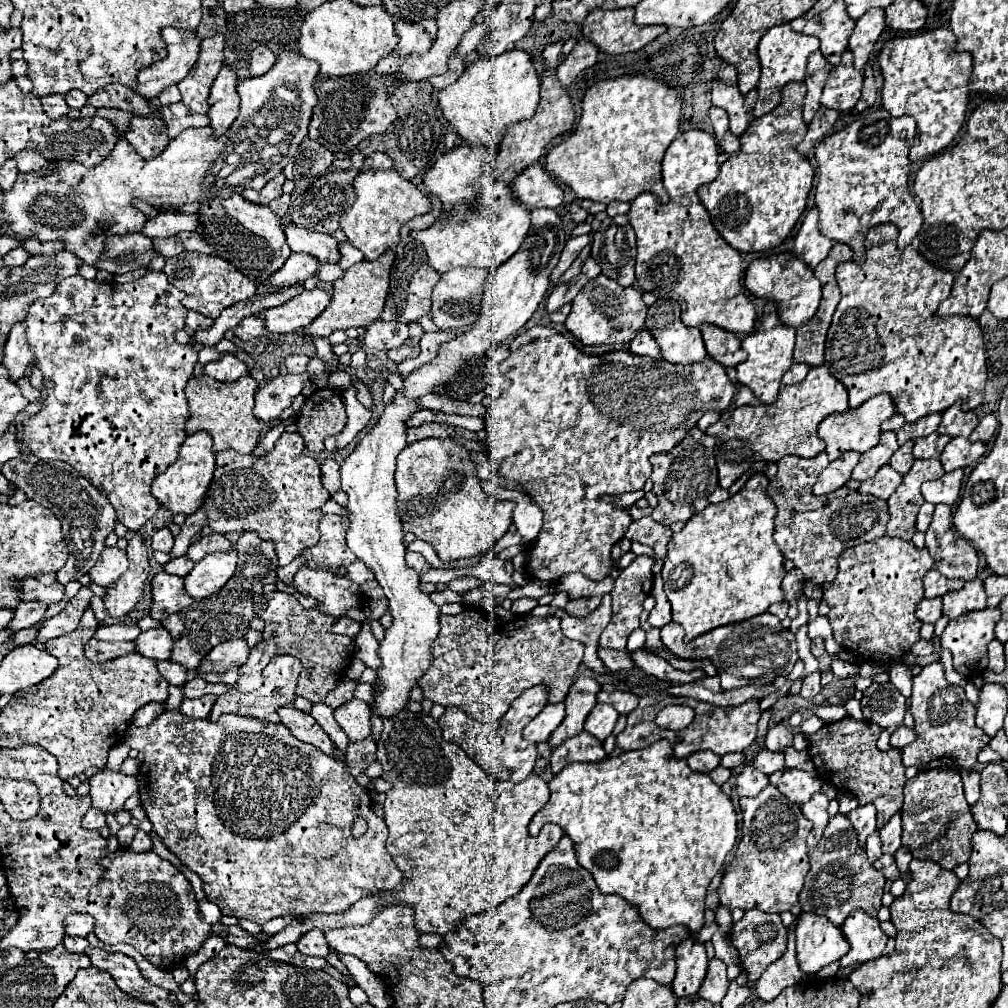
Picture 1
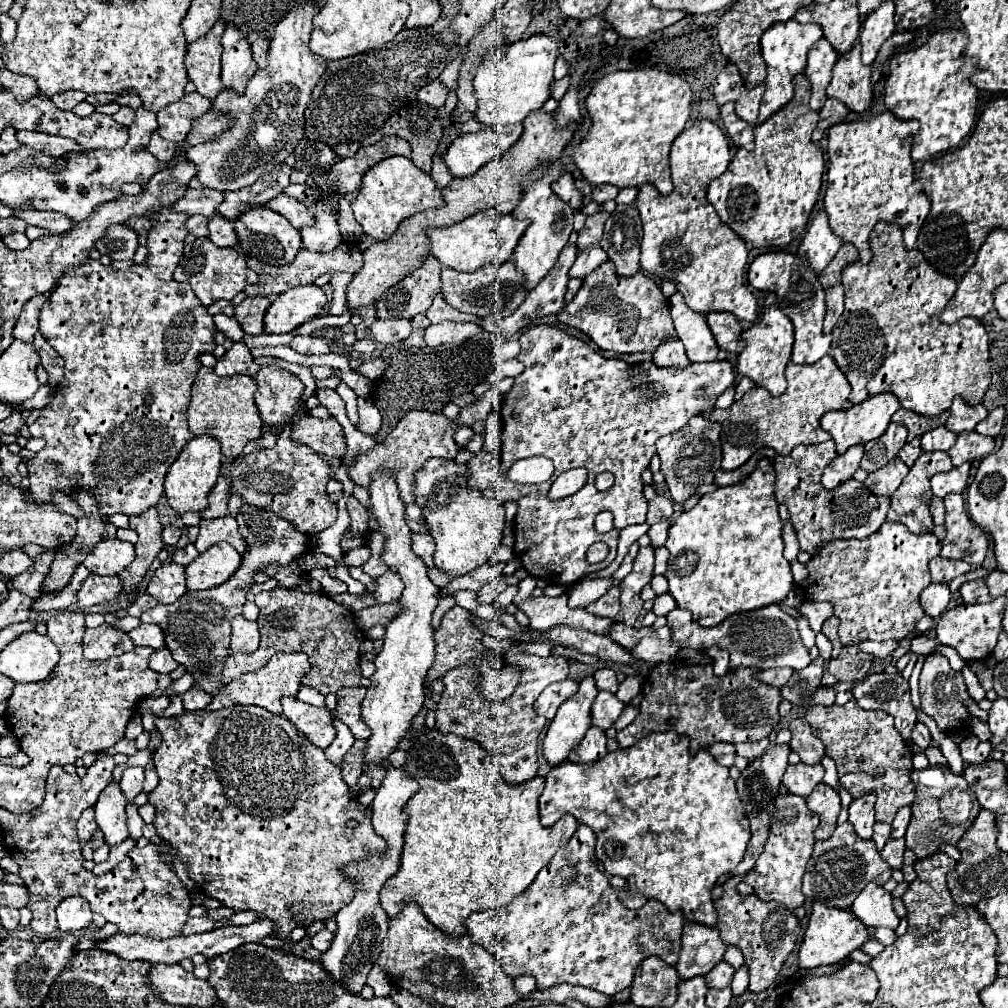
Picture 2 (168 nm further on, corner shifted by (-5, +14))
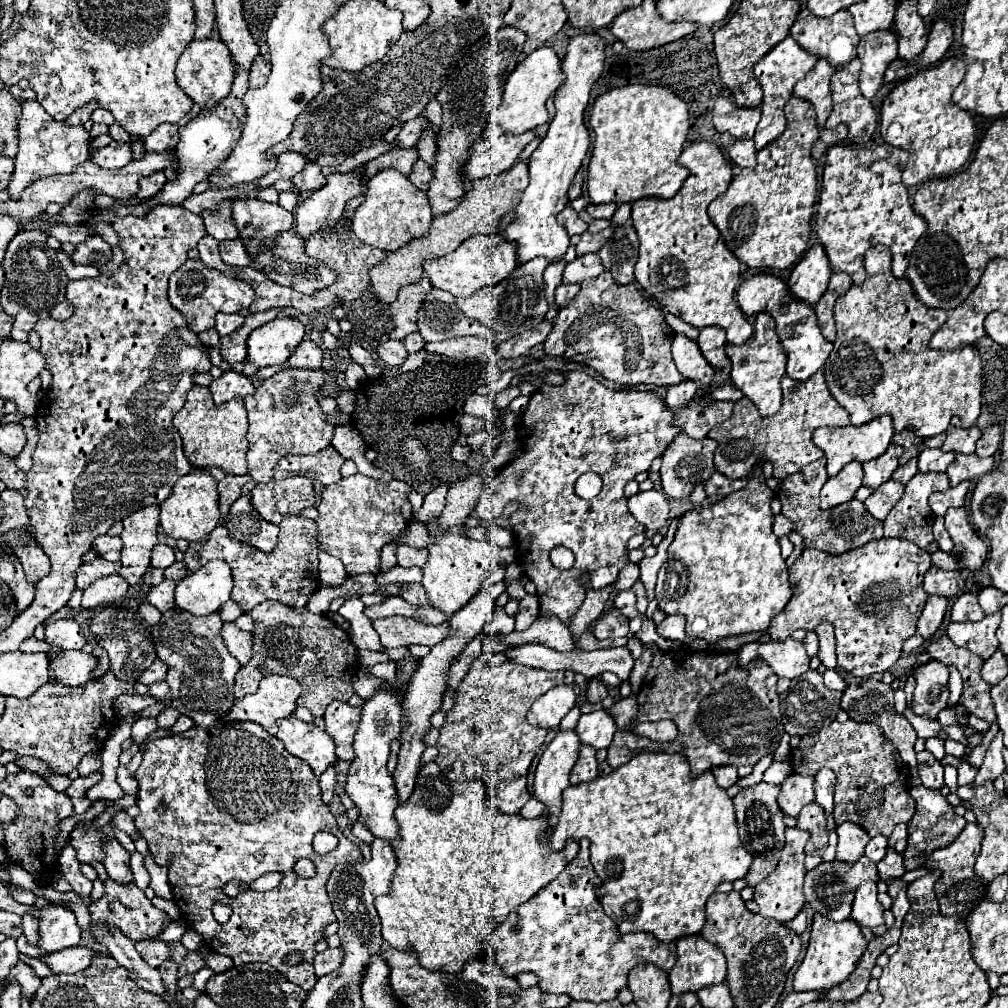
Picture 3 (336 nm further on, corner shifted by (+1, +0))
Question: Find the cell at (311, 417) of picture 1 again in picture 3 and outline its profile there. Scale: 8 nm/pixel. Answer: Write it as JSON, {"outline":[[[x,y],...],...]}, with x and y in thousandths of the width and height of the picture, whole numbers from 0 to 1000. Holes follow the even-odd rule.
{"outline":[[[323,443],[313,451],[286,451],[284,455],[278,455],[278,459],[274,461],[272,475],[280,477],[284,473],[302,471],[323,483],[337,475],[339,459],[341,453],[331,443]]]}

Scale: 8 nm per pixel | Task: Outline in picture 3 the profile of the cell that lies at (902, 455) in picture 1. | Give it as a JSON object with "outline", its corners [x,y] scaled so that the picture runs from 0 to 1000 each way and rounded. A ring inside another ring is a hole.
{"outline":[[[903,455],[899,461],[895,461],[895,463],[891,463],[891,465],[887,467],[885,475],[891,477],[891,479],[895,479],[895,481],[899,481],[909,469],[911,469],[911,457],[909,457],[909,455]]]}

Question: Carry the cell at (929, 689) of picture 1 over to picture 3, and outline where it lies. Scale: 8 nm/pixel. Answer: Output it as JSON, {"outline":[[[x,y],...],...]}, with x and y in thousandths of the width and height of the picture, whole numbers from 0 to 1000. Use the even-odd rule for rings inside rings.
{"outline":[[[923,654],[921,658],[907,660],[907,693],[905,703],[909,709],[929,713],[929,709],[940,699],[940,662],[933,656]]]}

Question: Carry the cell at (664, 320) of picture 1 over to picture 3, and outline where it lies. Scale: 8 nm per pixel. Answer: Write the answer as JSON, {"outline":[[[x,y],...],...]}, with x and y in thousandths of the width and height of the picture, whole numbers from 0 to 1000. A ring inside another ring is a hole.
{"outline":[[[673,330],[667,338],[667,354],[669,354],[669,360],[679,376],[694,378],[698,384],[702,384],[706,380],[708,366],[694,350],[690,338]]]}

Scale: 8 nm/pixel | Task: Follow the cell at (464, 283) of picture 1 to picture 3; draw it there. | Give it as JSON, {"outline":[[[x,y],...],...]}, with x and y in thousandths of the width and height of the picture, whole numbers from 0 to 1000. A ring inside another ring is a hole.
{"outline":[[[528,257],[520,263],[514,263],[512,269],[508,269],[506,275],[496,279],[494,283],[476,287],[462,297],[452,297],[452,303],[456,305],[460,313],[486,324],[488,328],[506,328],[512,332],[520,330],[532,324],[532,320],[540,318],[540,313],[544,311],[544,299],[540,293],[540,287],[542,287],[540,267],[542,265],[544,265],[544,257]]]}

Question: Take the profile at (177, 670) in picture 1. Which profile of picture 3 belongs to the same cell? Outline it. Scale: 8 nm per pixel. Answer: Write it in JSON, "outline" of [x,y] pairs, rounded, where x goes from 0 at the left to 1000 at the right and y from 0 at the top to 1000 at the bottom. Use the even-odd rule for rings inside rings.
{"outline":[[[153,654],[153,658],[139,670],[139,678],[143,680],[149,680],[149,678],[155,678],[155,676],[161,676],[165,672],[165,658],[161,658],[159,654]]]}

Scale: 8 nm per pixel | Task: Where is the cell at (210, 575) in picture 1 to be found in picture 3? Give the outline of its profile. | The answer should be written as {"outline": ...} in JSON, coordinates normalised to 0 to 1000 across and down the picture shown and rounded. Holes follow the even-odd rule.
{"outline":[[[208,557],[198,566],[177,576],[175,602],[196,612],[208,610],[228,594],[230,580],[226,559]]]}

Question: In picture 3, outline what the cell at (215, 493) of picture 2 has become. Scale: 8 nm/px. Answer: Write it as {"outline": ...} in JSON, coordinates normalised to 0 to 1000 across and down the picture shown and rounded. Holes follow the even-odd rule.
{"outline":[[[226,471],[226,473],[222,473],[220,477],[216,477],[216,487],[218,487],[218,509],[220,509],[220,517],[218,517],[218,519],[222,519],[228,501],[240,491],[240,483],[242,483],[246,477],[248,477],[248,471],[238,471],[238,473]]]}

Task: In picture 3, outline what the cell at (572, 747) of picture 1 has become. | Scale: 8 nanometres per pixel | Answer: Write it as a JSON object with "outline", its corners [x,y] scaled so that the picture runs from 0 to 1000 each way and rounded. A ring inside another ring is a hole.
{"outline":[[[577,739],[573,755],[565,765],[565,779],[573,779],[577,775],[587,775],[589,771],[593,771],[591,745],[587,741],[583,741],[583,739]]]}

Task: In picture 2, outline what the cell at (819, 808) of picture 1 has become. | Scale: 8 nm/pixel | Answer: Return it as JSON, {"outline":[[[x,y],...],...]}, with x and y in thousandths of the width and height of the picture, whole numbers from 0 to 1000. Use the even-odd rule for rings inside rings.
{"outline":[[[812,777],[806,789],[800,793],[802,803],[813,811],[813,818],[808,826],[810,832],[821,832],[829,820],[829,811],[833,807],[833,789],[819,777]]]}

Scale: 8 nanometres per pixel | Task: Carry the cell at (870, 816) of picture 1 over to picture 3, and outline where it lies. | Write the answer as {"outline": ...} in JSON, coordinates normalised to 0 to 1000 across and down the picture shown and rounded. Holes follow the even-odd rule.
{"outline":[[[841,814],[831,818],[829,826],[831,826],[829,852],[837,856],[849,856],[857,848],[857,840],[863,834],[861,826],[849,816],[841,816]]]}

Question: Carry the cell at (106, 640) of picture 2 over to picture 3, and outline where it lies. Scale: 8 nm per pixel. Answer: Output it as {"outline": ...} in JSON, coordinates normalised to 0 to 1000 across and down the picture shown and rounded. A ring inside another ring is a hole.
{"outline":[[[62,646],[58,654],[50,658],[50,676],[63,678],[67,682],[77,682],[87,678],[95,652],[83,646]]]}

